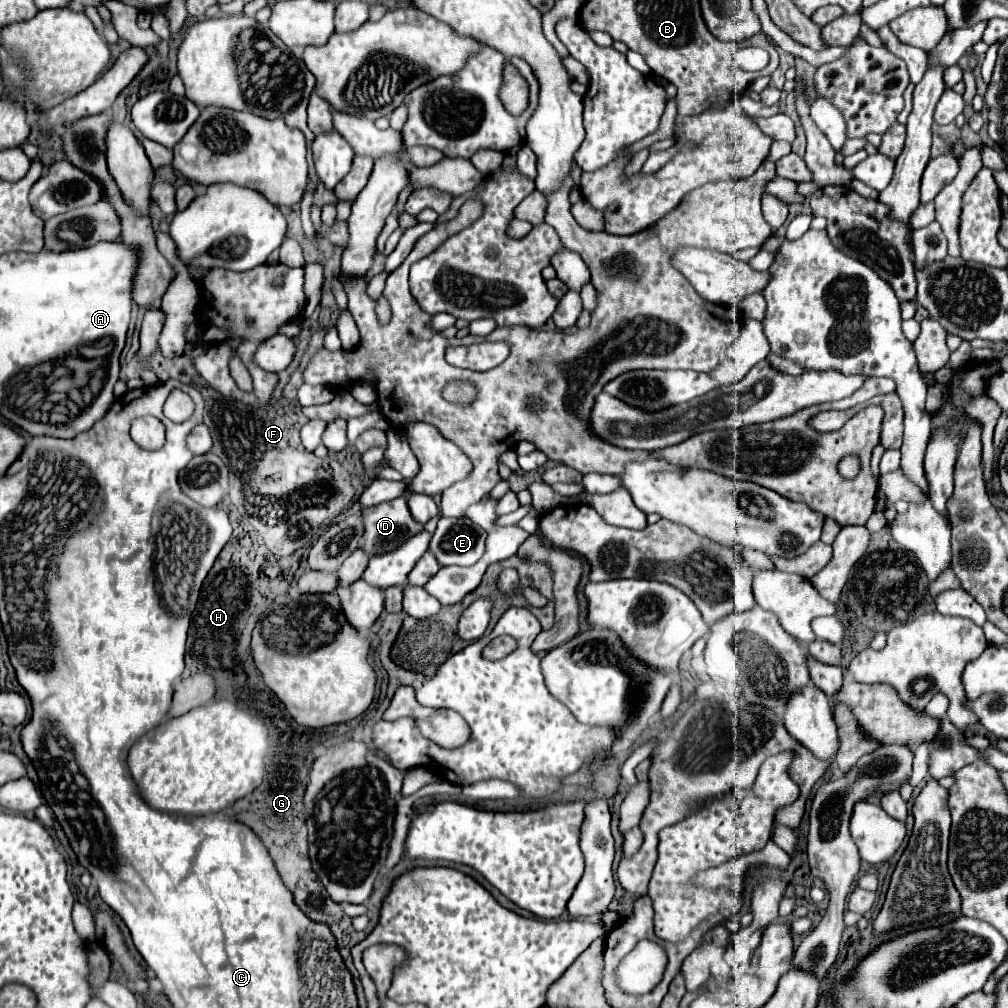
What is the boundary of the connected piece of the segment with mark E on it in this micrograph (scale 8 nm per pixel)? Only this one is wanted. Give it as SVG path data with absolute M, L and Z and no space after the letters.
M441 517L429 549L441 565L473 565L485 551L485 531L467 517Z

